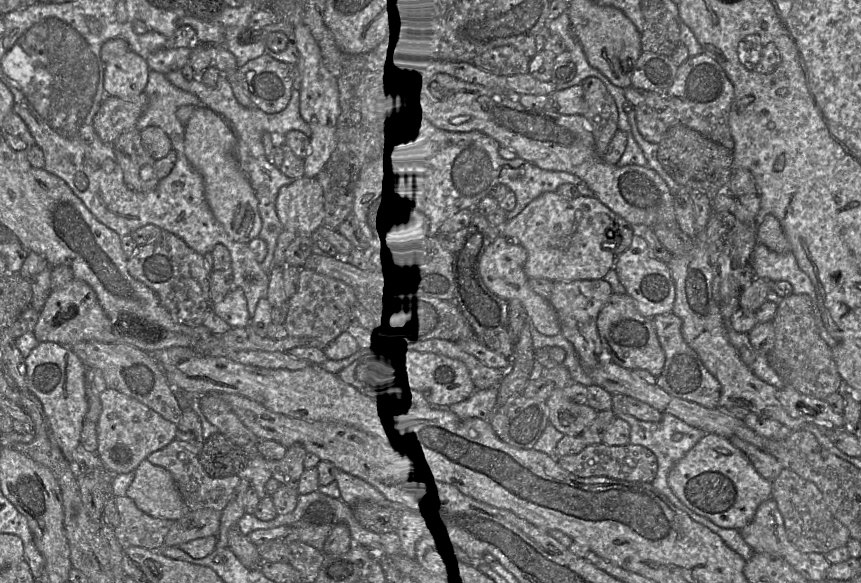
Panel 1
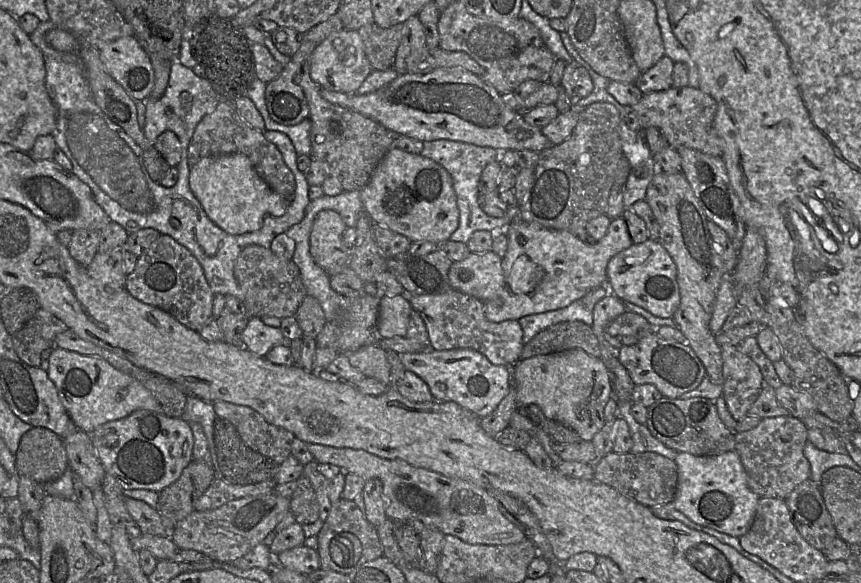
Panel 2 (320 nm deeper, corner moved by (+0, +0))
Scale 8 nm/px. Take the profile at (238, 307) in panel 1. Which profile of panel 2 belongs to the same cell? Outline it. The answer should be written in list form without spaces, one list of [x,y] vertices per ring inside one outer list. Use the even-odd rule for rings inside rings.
[[[250,317],[242,333],[243,347],[253,354],[265,357],[277,345],[287,344],[288,341],[279,328],[265,325],[259,317]]]

